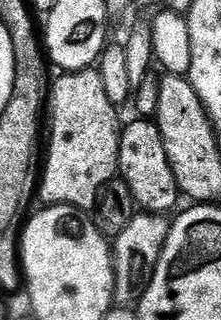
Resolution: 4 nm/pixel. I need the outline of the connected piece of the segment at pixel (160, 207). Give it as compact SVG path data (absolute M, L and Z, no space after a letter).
M157 122L125 124L122 133L121 178L126 178L129 194L143 212L165 216L180 200L180 188L174 167L166 152L166 143L162 140L162 130Z

